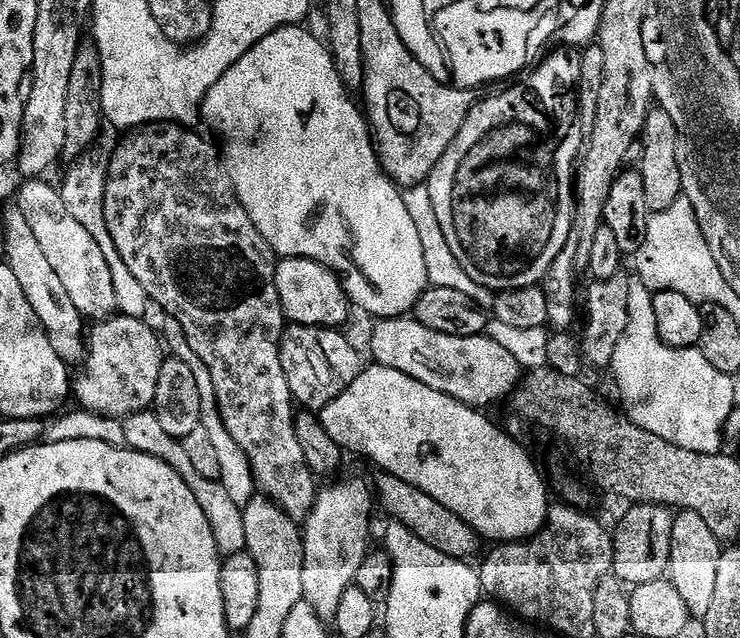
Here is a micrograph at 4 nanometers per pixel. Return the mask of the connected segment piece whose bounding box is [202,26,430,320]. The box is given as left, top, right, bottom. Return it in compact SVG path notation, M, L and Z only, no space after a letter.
M289 26L278 28L258 46L254 46L218 82L208 91L202 105L203 123L208 123L220 135L219 143L222 145L222 159L224 169L228 172L230 182L246 210L250 214L250 222L266 238L272 251L280 258L306 258L318 262L322 266L332 269L339 276L344 292L355 307L368 310L377 320L392 320L396 316L408 316L415 309L416 304L430 287L427 276L426 257L422 254L422 241L418 229L410 219L406 210L404 193L388 177L388 173L380 165L377 145L374 143L373 133L370 131L369 121L362 111L361 105L351 100L350 89L342 82L338 70L334 66L334 58L323 39L320 40L312 32L307 32L304 26Z

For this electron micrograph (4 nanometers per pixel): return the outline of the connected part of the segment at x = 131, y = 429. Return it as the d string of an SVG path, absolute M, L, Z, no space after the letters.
M145 410L132 413L125 417L124 434L126 446L132 451L150 454L151 457L165 461L172 469L178 470L178 474L186 482L187 486L194 493L198 506L206 514L210 528L214 533L215 544L218 546L221 555L233 556L246 550L246 526L244 511L233 502L226 488L219 482L221 470L219 459L216 456L215 445L212 445L211 435L207 433L204 425L188 435L185 440L178 441L172 435L166 433L156 416L155 411Z

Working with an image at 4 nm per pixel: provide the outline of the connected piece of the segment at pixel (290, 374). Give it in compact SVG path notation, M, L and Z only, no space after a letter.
M301 324L285 327L284 337L280 339L280 357L293 401L308 410L319 410L334 402L362 371L362 356L350 346L343 331L334 328L311 328Z

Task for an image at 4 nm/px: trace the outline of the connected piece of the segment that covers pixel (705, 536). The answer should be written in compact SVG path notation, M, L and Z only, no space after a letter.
M682 511L675 513L667 575L678 590L678 594L682 594L682 598L685 599L689 617L708 618L712 615L714 590L718 587L720 573L721 551L721 540L714 538L714 530L710 530L710 526L706 526L706 522L698 518L698 514Z

